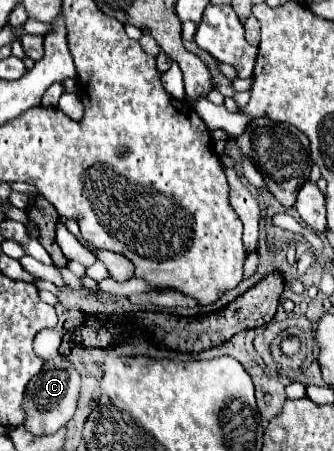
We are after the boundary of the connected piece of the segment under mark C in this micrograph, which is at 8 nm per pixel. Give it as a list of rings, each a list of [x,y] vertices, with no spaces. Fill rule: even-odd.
[[[56,356],[46,360],[42,370],[30,380],[24,398],[26,420],[24,426],[32,434],[52,434],[62,428],[76,412],[76,402],[80,394],[80,372],[74,368],[68,356]]]

